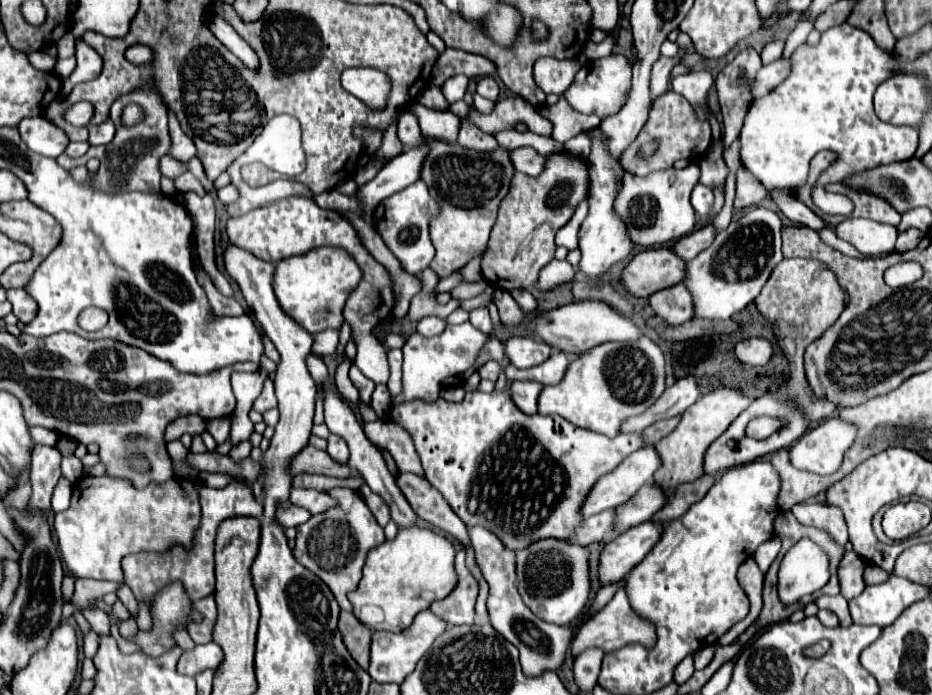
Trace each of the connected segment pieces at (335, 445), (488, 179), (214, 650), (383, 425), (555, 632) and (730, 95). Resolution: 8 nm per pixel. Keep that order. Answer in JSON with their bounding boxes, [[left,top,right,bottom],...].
[[327,434,349,464],[397,110,515,278],[177,642,223,676],[363,420,423,476],[468,526,579,678],[717,48,761,146]]

